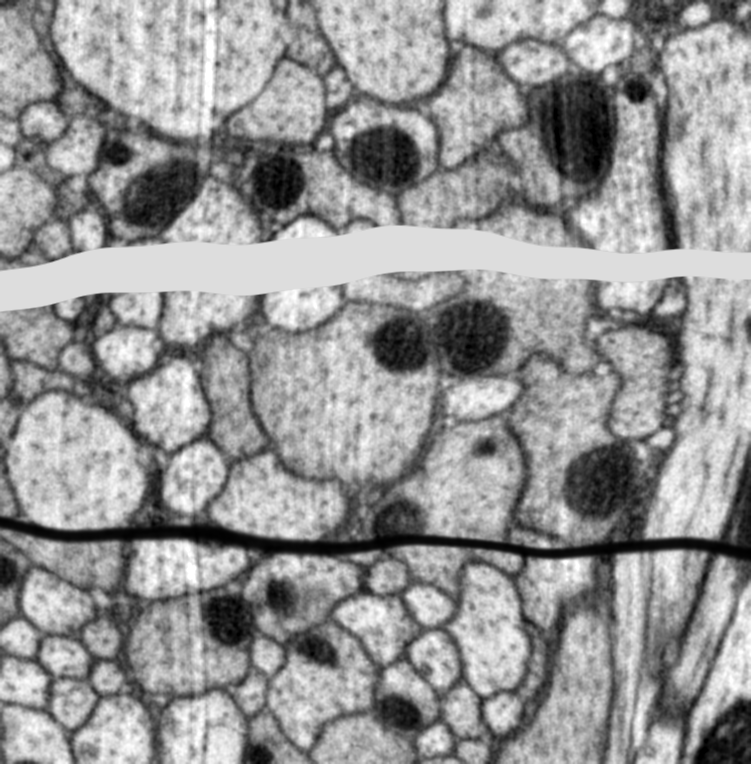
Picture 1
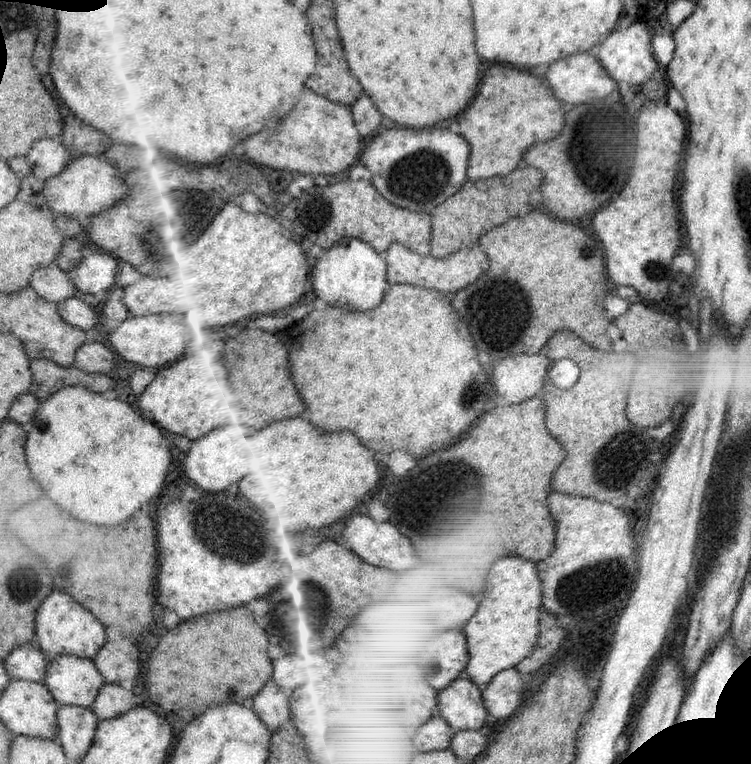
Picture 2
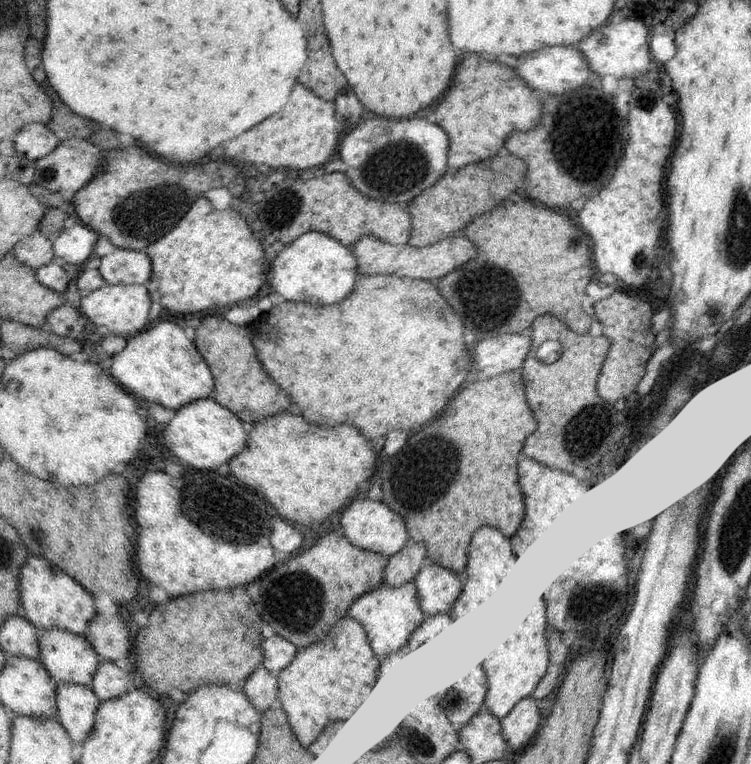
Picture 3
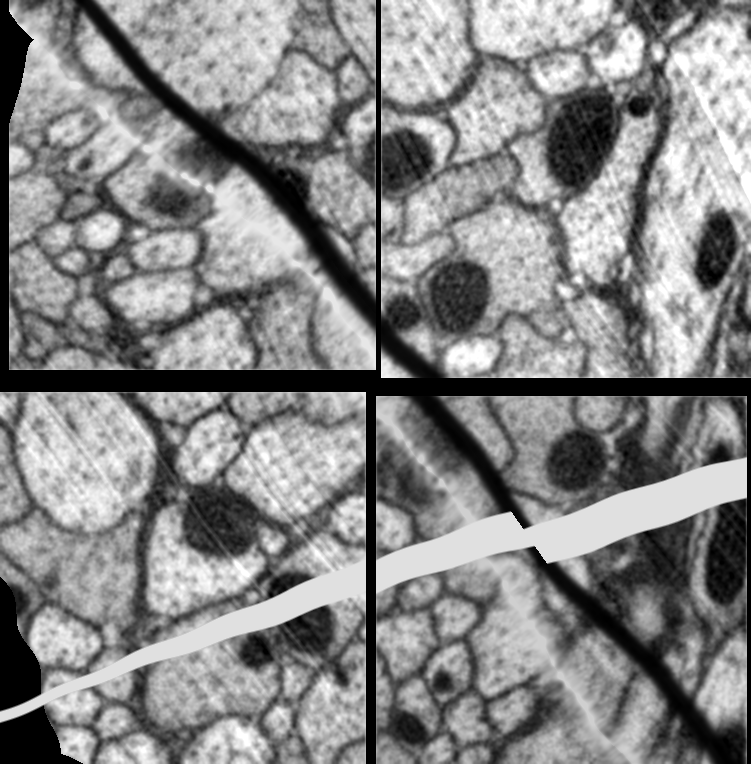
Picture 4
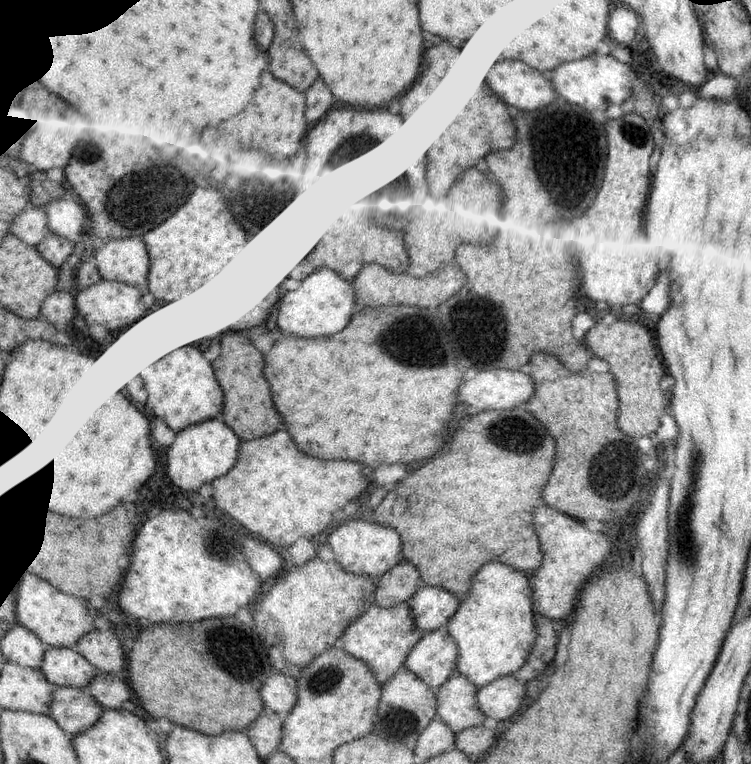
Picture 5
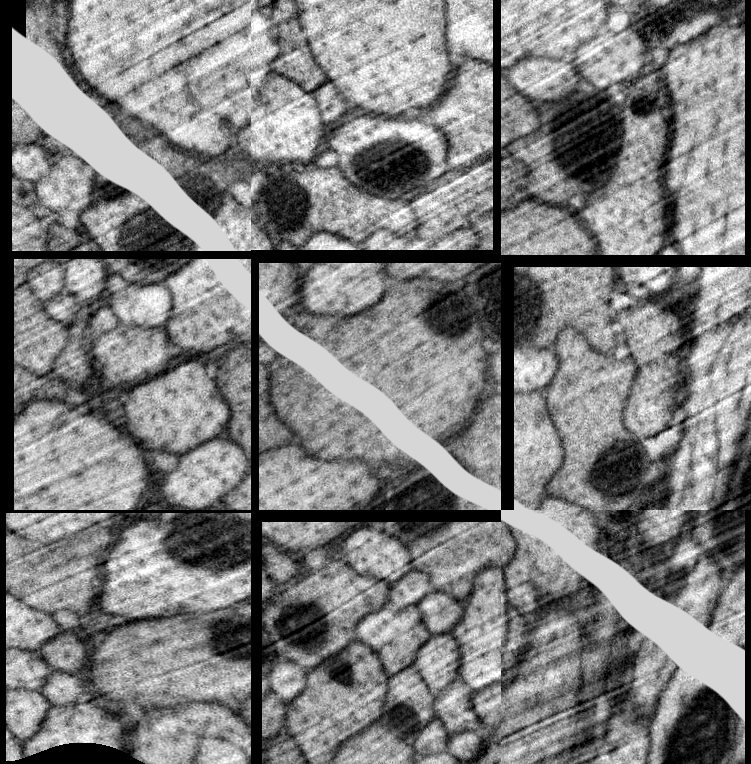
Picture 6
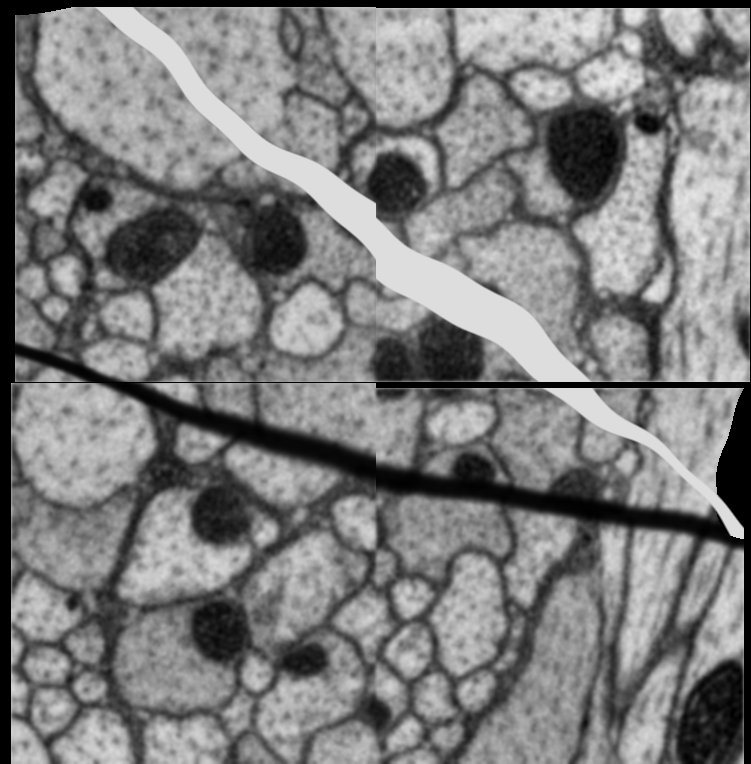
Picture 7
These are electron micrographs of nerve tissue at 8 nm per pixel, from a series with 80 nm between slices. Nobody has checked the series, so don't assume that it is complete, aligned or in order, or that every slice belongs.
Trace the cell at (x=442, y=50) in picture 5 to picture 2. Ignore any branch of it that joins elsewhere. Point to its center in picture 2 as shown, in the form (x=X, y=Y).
(x=512, y=110)

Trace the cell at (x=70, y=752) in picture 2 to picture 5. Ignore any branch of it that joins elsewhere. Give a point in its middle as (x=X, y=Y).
(x=76, y=710)

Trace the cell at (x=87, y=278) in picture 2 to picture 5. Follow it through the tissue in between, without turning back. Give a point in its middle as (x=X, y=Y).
(x=66, y=218)

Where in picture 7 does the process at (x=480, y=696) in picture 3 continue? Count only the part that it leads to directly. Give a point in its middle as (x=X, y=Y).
(x=411, y=649)

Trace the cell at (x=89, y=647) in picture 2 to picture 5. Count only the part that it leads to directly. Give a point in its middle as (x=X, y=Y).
(x=58, y=618)

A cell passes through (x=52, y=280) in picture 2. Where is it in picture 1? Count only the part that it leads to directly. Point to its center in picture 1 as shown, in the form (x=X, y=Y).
(x=57, y=238)

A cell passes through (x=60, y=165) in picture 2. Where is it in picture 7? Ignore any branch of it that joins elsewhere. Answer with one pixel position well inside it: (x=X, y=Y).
(x=23, y=165)

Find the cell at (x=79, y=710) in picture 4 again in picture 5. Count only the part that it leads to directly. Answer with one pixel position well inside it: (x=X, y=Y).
(x=66, y=667)

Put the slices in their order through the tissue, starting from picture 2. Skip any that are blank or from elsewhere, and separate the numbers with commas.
2, 3, 4, 6, 1, 7, 5

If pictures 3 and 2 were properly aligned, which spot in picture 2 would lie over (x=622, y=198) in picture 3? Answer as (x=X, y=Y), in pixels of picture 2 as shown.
(x=631, y=205)

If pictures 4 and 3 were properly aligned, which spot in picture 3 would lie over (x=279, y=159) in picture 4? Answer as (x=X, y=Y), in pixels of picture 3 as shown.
(x=274, y=177)

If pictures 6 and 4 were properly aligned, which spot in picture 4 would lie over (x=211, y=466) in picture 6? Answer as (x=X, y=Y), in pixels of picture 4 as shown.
(x=208, y=439)

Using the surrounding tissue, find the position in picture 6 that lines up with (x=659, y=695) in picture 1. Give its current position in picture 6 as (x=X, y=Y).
(x=633, y=668)

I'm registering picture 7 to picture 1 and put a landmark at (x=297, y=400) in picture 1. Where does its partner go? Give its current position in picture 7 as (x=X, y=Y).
(x=309, y=423)

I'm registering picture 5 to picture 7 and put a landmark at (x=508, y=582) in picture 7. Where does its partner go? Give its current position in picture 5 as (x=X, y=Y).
(x=543, y=593)

